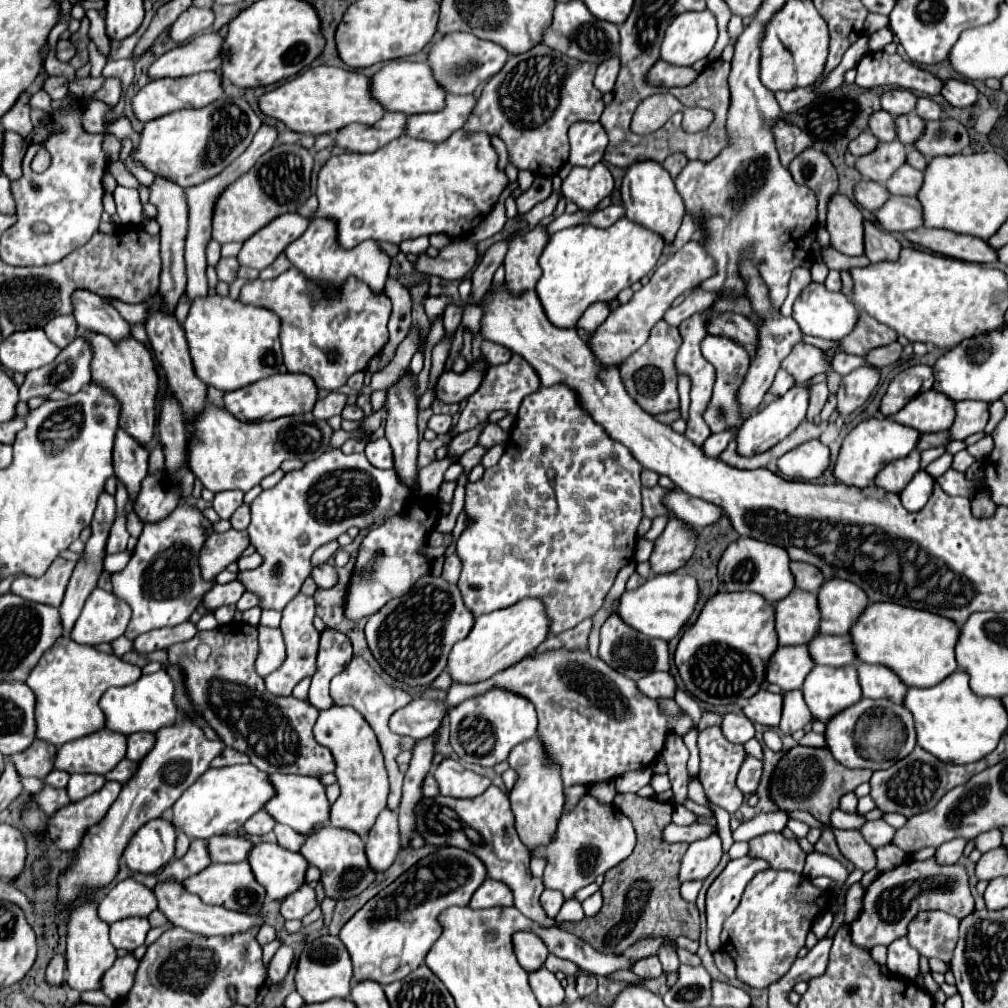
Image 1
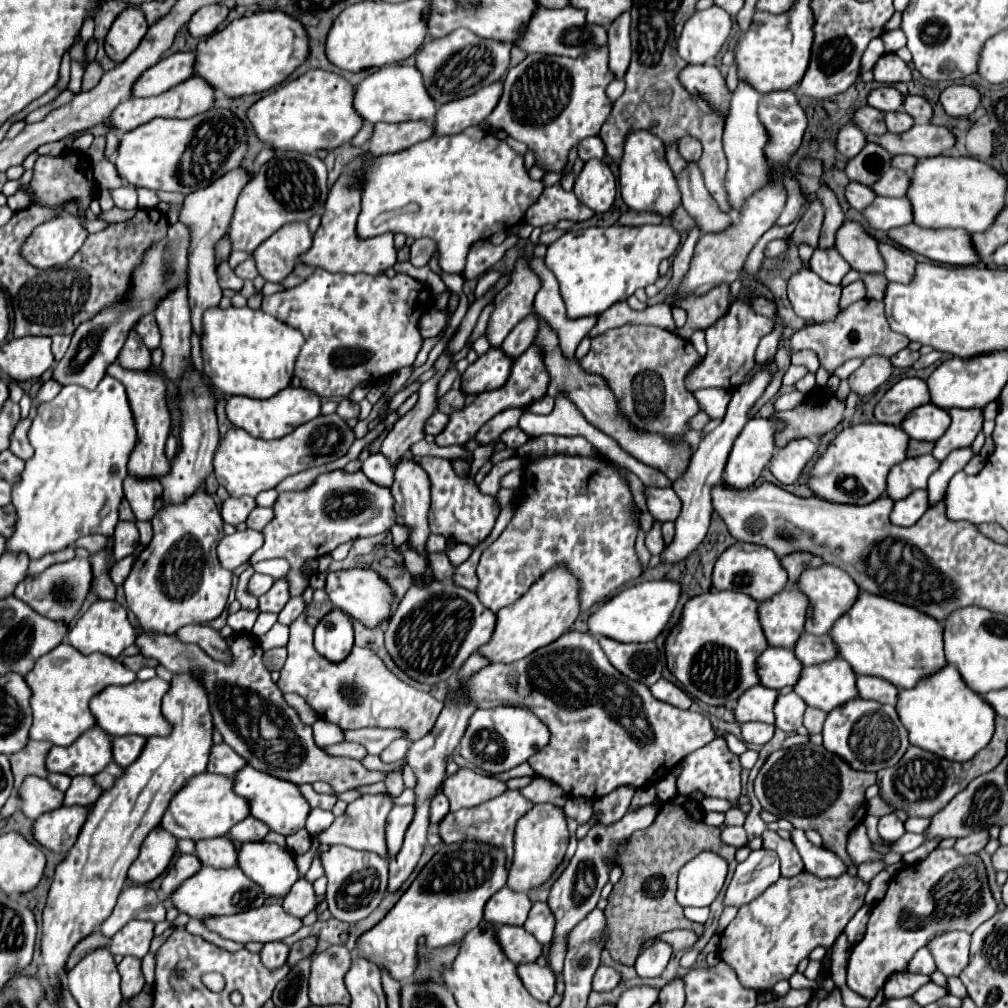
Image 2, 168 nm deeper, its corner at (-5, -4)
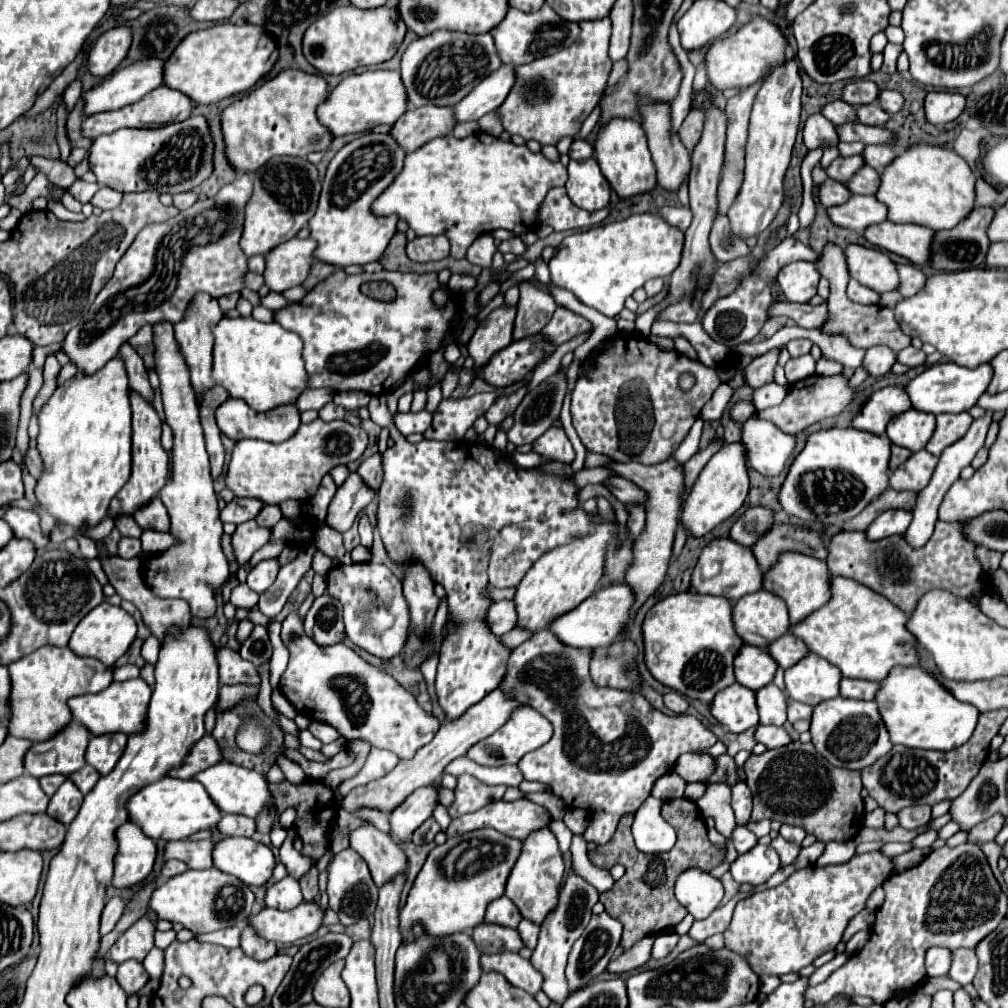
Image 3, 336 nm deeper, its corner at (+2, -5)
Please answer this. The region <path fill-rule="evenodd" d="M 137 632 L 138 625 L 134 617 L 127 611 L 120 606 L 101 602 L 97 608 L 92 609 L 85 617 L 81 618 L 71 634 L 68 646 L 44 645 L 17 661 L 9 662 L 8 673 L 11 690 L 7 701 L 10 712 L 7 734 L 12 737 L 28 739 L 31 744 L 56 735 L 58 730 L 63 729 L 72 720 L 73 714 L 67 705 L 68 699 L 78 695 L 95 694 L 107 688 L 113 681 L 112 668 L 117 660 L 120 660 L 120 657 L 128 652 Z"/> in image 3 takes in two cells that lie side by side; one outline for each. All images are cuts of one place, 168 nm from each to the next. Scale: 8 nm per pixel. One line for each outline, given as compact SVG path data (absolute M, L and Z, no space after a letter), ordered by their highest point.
M101 602L97 608L92 609L85 617L81 618L77 627L71 634L68 647L79 657L92 658L101 662L105 667L113 668L117 660L124 656L133 640L136 638L138 625L127 611L120 606Z
M44 645L40 649L21 657L21 659L9 662L8 673L11 690L7 701L10 712L7 734L12 737L28 739L32 743L47 740L56 735L58 730L71 722L73 714L67 705L68 699L73 696L95 694L105 689L113 681L112 668L105 667L101 662L87 657L79 657L68 646Z

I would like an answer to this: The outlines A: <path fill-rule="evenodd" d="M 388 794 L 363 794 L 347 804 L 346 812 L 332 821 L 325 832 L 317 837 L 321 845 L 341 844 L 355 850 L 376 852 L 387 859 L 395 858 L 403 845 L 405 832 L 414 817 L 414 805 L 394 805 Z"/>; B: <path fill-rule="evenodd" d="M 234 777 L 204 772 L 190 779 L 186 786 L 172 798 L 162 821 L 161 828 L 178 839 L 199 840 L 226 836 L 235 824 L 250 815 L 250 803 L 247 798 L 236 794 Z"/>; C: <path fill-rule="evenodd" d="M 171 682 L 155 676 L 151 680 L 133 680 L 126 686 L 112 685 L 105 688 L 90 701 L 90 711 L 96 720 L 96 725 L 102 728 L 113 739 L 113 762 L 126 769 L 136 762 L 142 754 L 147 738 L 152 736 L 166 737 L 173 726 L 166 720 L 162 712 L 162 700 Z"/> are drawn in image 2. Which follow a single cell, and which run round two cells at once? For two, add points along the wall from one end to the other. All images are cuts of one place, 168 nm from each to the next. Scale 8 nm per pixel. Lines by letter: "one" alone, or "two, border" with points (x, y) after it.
A: two, border (394, 805), (389, 810), (384, 822), (386, 855)
B: one
C: two, border (112, 738), (136, 734), (142, 735), (146, 739)

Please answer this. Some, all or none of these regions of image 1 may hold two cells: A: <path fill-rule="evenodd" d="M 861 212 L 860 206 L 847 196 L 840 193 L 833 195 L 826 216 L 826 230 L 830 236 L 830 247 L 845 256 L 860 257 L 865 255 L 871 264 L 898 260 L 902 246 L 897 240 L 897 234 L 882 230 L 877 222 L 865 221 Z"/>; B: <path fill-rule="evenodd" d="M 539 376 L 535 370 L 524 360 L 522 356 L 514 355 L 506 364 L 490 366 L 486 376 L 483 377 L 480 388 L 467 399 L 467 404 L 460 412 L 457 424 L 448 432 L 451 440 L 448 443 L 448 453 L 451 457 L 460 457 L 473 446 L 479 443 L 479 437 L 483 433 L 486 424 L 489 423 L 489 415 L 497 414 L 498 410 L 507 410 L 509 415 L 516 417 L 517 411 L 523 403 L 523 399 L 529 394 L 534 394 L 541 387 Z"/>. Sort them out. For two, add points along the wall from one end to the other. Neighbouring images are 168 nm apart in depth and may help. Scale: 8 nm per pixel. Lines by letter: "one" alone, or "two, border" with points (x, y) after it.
A: two, border (864, 220), (863, 237), (864, 254)
B: two, border (486, 421), (469, 429), (452, 437)

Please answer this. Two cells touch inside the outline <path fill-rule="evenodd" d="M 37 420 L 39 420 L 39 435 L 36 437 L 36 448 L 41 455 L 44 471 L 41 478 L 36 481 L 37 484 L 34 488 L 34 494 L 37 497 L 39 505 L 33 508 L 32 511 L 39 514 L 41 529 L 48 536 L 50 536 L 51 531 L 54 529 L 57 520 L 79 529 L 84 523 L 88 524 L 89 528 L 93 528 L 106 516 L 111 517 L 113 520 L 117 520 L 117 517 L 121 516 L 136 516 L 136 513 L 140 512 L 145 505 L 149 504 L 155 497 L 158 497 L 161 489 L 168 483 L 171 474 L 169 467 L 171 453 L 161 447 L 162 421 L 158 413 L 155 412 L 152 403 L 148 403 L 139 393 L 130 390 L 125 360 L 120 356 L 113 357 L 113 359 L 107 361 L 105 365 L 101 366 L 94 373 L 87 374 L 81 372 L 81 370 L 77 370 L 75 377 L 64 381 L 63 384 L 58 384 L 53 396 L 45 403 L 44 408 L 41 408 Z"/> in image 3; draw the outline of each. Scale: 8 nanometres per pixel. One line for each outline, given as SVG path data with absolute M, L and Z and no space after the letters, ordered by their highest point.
M120 356L113 357L90 374L77 370L75 377L58 384L53 396L41 408L37 420L39 435L36 437L36 448L41 455L44 471L34 488L39 505L32 511L39 514L43 533L50 536L57 520L78 529L84 523L93 528L108 516L110 501L131 476L132 410L125 360Z
M130 390L130 405L132 410L132 469L131 476L121 490L110 501L108 517L117 520L121 516L136 516L145 505L158 497L161 489L168 483L171 469L170 451L161 447L162 421L152 403L145 401L139 393Z

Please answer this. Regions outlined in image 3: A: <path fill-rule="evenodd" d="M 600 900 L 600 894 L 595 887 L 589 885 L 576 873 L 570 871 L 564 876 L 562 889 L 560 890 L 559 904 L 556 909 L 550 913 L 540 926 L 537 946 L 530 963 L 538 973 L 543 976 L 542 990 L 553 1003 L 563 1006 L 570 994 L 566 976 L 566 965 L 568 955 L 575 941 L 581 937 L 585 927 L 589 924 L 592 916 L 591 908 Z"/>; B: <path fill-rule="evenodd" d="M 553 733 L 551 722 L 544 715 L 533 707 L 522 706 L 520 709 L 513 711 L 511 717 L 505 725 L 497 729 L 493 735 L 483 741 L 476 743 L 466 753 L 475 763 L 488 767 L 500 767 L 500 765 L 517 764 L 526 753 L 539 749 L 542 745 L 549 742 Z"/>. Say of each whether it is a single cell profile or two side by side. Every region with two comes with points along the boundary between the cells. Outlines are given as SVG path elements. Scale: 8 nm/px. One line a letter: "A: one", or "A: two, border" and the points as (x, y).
A: one
B: one

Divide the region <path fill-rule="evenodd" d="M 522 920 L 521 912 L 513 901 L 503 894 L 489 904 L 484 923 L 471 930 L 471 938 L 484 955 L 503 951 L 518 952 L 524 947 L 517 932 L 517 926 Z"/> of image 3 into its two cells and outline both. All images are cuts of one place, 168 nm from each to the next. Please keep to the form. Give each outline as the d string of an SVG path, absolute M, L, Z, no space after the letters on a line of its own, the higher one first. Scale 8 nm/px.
M504 894L496 901L492 901L492 904L489 904L484 918L484 922L516 930L522 920L521 912L516 909L513 901Z
M484 922L474 927L471 930L471 938L479 952L484 955L503 951L518 952L524 947L516 929L493 923Z

